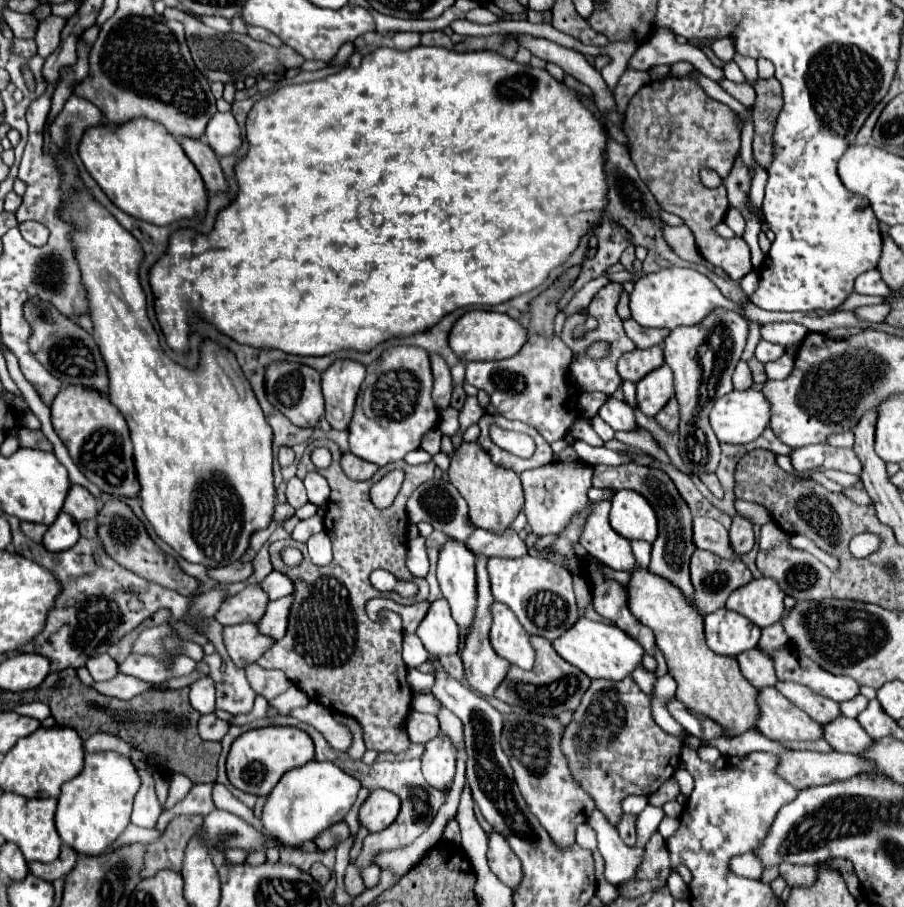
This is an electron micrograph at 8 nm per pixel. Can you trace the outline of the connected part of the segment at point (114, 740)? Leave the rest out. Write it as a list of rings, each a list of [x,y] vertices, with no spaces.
[[[94,734],[84,742],[84,748],[88,754],[94,752],[118,752],[122,756],[130,757],[130,746],[122,738],[114,734]]]

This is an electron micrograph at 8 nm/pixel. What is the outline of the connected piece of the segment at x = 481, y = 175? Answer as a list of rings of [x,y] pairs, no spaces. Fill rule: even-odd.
[[[384,46],[384,48],[378,48],[374,50],[372,54],[364,56],[360,66],[348,66],[348,68],[342,68],[342,72],[338,74],[332,74],[324,80],[318,80],[318,82],[306,82],[306,84],[294,84],[294,86],[282,86],[280,90],[260,98],[252,110],[248,112],[248,118],[246,118],[246,140],[248,140],[248,152],[246,156],[234,166],[234,174],[236,174],[236,180],[238,180],[238,194],[234,198],[234,202],[230,206],[226,206],[222,212],[218,212],[216,216],[216,224],[212,228],[210,234],[198,234],[198,232],[192,232],[190,228],[178,228],[172,232],[170,236],[170,242],[168,242],[168,250],[164,252],[164,256],[158,258],[158,262],[152,264],[150,268],[150,288],[152,288],[152,294],[154,294],[154,310],[156,310],[156,318],[158,318],[158,324],[166,336],[166,342],[168,346],[174,350],[174,352],[188,352],[188,333],[189,333],[189,317],[200,316],[202,320],[210,322],[218,332],[230,336],[232,340],[236,340],[238,344],[246,344],[246,346],[252,346],[252,348],[258,348],[258,350],[282,350],[286,354],[294,354],[294,356],[328,356],[336,350],[358,350],[358,352],[370,352],[372,348],[376,348],[378,344],[386,342],[388,338],[406,338],[406,336],[412,336],[412,334],[418,334],[418,332],[426,332],[430,330],[432,326],[436,326],[446,314],[454,312],[456,308],[462,308],[462,306],[472,306],[472,304],[482,304],[482,306],[496,306],[496,304],[502,304],[506,300],[512,300],[520,294],[526,294],[534,288],[538,288],[550,274],[550,270],[554,270],[556,266],[564,264],[566,258],[576,250],[580,238],[586,234],[588,228],[592,228],[596,222],[600,222],[600,214],[602,214],[602,208],[606,206],[606,192],[608,192],[608,186],[606,186],[606,176],[604,176],[604,148],[606,148],[606,132],[604,132],[604,126],[594,118],[594,114],[578,100],[578,96],[558,84],[546,70],[540,70],[540,68],[532,68],[532,66],[524,66],[524,64],[518,64],[514,60],[508,60],[496,52],[488,52],[488,50],[482,50],[482,52],[454,52],[454,50],[444,50],[444,48],[436,48],[436,46],[416,46],[416,48],[410,48],[410,50],[396,50],[396,48],[390,48],[390,46]]]

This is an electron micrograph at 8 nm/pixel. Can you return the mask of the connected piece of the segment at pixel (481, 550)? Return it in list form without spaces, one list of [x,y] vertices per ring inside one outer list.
[[[474,530],[472,536],[464,542],[466,548],[472,550],[474,556],[500,556],[500,558],[518,558],[528,552],[526,544],[514,530],[506,530],[504,534],[494,534],[488,530]]]

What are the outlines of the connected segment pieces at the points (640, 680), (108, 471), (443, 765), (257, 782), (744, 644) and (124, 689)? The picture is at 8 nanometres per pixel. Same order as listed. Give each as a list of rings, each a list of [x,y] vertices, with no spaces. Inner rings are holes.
[[[640,666],[640,668],[636,668],[636,670],[632,672],[632,678],[634,678],[634,680],[636,680],[636,684],[642,688],[642,692],[646,692],[646,694],[650,696],[652,686],[654,686],[654,682],[656,682],[654,672],[646,672],[646,670]]]
[[[82,386],[62,388],[52,402],[52,424],[80,472],[92,484],[112,496],[138,496],[140,484],[132,458],[130,430],[118,408],[106,396]]]
[[[440,730],[440,734],[428,740],[426,750],[422,754],[422,774],[426,782],[434,788],[444,790],[454,780],[458,750],[454,742]]]
[[[264,726],[256,730],[248,730],[238,736],[230,748],[226,772],[230,782],[248,794],[266,796],[280,782],[284,772],[290,768],[298,768],[314,758],[312,738],[294,726]]]
[[[728,608],[704,616],[704,632],[708,646],[724,656],[738,656],[756,648],[760,640],[760,628]]]
[[[116,676],[108,682],[96,682],[92,684],[92,688],[104,696],[112,696],[112,698],[120,698],[120,700],[130,700],[146,690],[152,688],[152,684],[146,684],[138,678],[130,678],[130,676]]]

